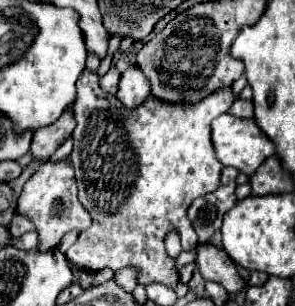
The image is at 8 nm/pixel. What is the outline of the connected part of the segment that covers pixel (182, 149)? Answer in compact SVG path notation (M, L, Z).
M84 69L76 83L74 119L78 125L72 133L74 147L70 153L70 163L78 183L78 199L92 215L92 225L78 235L76 243L66 251L66 257L86 271L112 269L116 273L124 267L134 267L138 271L138 285L164 283L168 287L176 287L178 275L174 269L174 259L166 255L164 237L170 231L176 231L180 241L184 241L186 251L198 245L198 235L186 211L198 195L214 191L216 183L220 183L222 165L216 163L208 123L212 123L214 117L226 113L234 99L236 97L228 87L224 91L216 91L216 95L208 95L208 99L202 99L196 103L196 107L168 107L168 103L156 103L156 99L148 97L146 103L136 111L124 111L114 95L102 93L98 75L90 69Z

